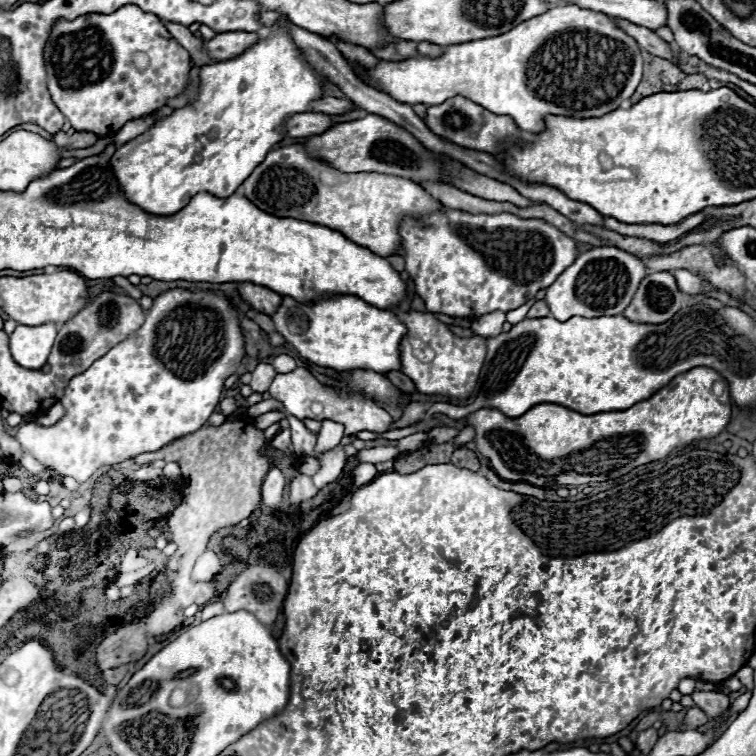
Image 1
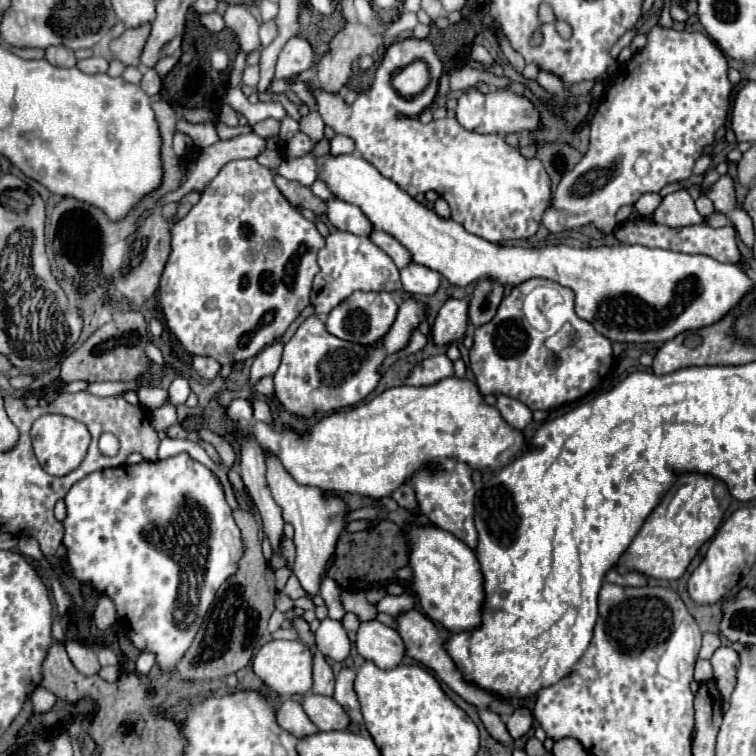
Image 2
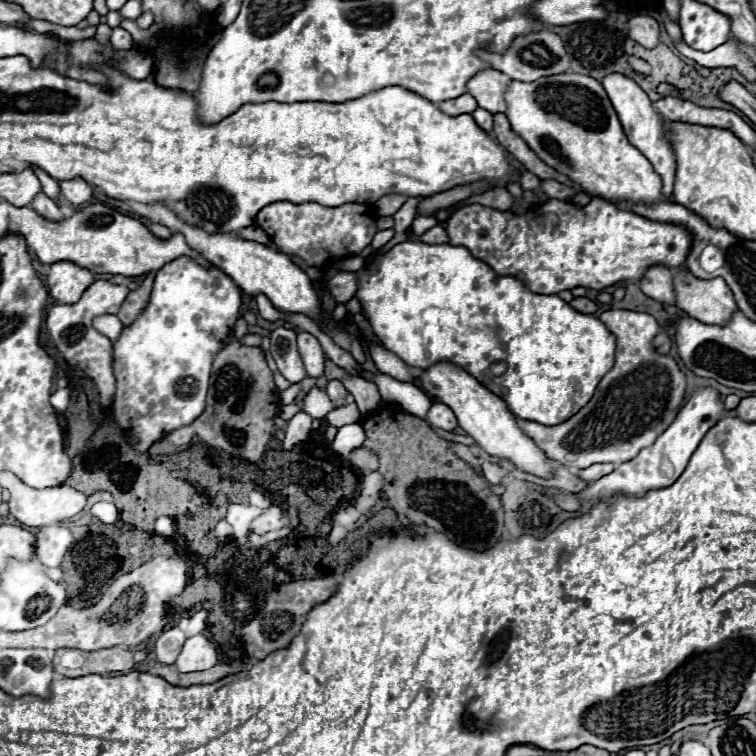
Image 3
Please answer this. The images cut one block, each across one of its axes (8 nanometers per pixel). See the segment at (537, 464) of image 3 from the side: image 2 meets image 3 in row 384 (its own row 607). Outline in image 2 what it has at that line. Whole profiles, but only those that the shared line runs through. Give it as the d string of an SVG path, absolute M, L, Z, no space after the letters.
M436 526L412 530L410 540L410 568L414 570L412 588L418 596L420 610L434 622L442 624L448 632L468 632L480 628L484 606L484 576L480 572L474 550L454 534Z

